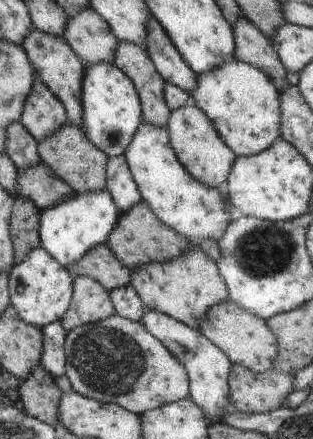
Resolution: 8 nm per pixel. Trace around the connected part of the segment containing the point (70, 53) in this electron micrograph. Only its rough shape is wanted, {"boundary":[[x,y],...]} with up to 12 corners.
{"boundary":[[33,25],[21,44],[59,98],[67,123],[83,126],[84,66],[64,37]]}

